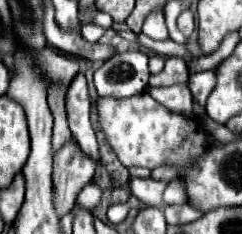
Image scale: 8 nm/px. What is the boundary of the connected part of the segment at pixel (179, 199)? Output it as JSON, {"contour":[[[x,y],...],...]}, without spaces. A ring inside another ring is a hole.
{"contour":[[[171,180],[165,188],[163,194],[165,204],[185,204],[185,190],[183,190],[183,182],[181,180]]]}

